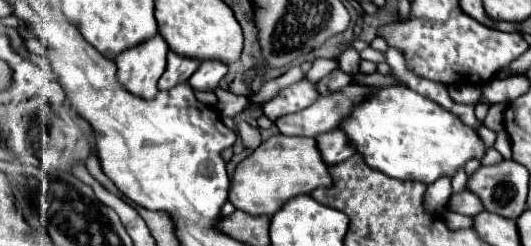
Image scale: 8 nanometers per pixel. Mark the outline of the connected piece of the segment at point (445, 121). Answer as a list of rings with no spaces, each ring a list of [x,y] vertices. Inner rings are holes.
[[[382,87],[354,105],[340,129],[354,143],[368,167],[394,179],[432,183],[442,175],[454,175],[472,157],[482,157],[486,145],[474,129],[466,129],[452,113],[408,87]]]

